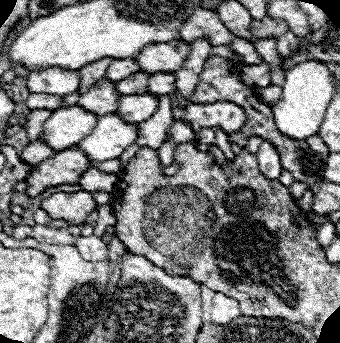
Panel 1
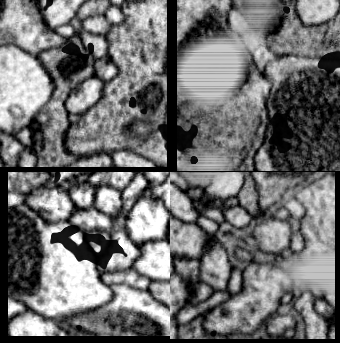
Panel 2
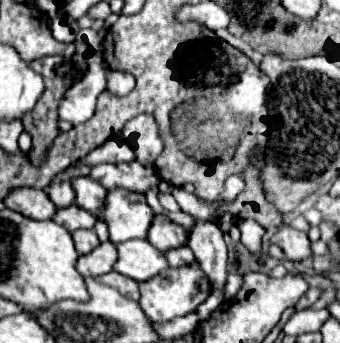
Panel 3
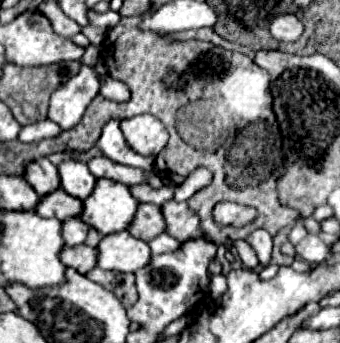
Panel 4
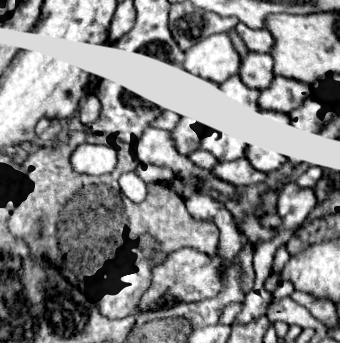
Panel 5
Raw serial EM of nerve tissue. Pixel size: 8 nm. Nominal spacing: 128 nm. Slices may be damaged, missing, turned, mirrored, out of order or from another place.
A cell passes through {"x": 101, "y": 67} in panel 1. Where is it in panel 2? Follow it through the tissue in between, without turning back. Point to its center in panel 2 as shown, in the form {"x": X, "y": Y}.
{"x": 131, "y": 277}

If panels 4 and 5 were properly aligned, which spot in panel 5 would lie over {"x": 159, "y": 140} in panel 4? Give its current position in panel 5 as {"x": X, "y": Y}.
{"x": 186, "y": 213}

